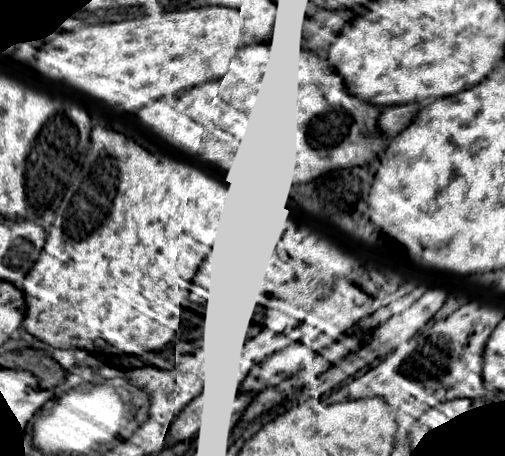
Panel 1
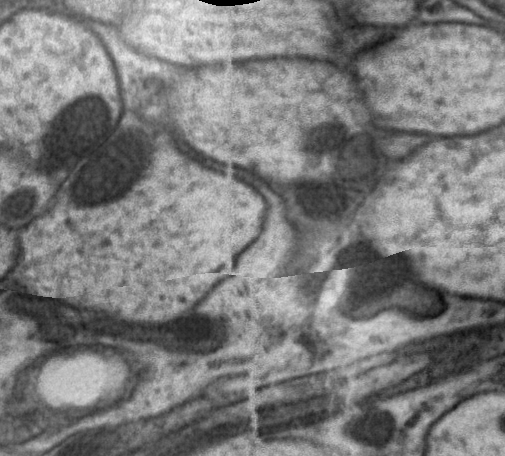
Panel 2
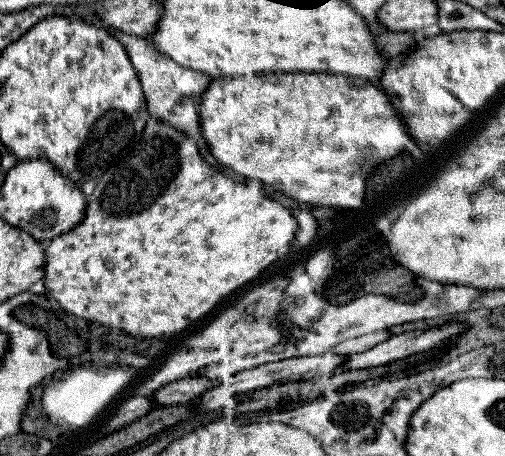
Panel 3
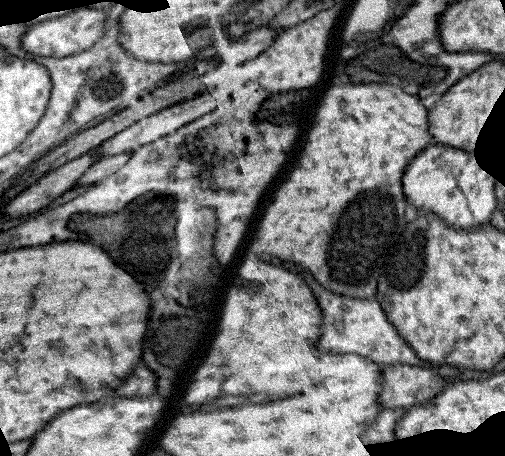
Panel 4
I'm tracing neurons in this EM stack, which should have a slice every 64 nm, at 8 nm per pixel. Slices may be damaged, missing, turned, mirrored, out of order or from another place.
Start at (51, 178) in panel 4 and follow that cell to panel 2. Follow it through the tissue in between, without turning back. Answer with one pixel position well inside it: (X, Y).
(386, 377)

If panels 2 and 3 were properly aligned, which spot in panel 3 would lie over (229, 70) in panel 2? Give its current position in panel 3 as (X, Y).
(250, 79)

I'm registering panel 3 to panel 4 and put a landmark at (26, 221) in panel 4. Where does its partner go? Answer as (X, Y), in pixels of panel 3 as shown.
(467, 308)

